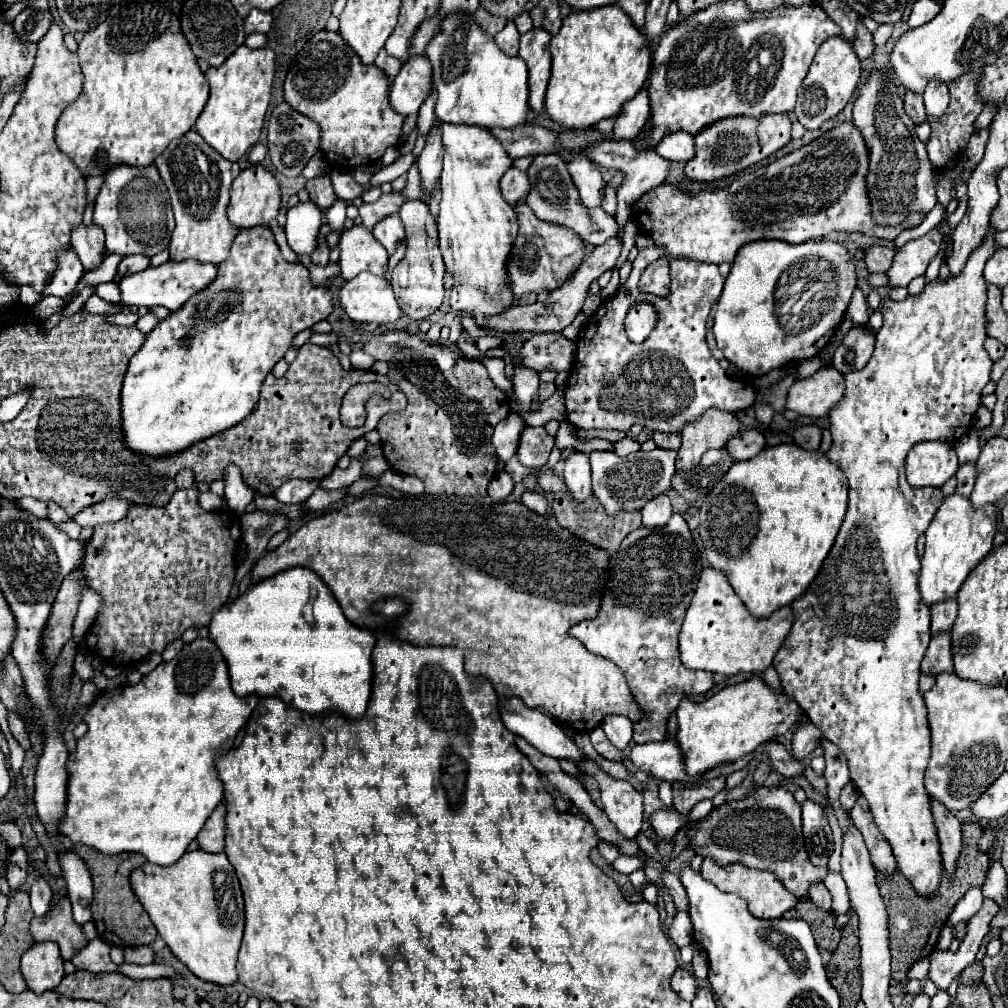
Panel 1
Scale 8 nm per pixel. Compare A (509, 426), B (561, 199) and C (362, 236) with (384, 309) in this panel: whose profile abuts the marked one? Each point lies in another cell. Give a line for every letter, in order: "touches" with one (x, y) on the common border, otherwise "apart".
A: apart
B: apart
C: touches (365, 271)

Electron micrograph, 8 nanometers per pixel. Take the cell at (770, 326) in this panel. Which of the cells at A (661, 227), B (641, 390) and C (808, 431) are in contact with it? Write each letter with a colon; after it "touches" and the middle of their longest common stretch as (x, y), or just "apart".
A: touches (774, 239)
B: touches (721, 292)
C: apart

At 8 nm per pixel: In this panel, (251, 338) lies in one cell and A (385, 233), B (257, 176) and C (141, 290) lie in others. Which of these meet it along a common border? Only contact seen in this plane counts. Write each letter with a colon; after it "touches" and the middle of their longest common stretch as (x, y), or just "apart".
A: apart
B: touches (252, 227)
C: touches (198, 291)

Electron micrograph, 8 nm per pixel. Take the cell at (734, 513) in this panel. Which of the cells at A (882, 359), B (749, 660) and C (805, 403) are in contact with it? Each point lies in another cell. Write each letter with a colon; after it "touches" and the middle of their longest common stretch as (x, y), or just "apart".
A: touches (839, 528)
B: touches (740, 598)
C: apart

